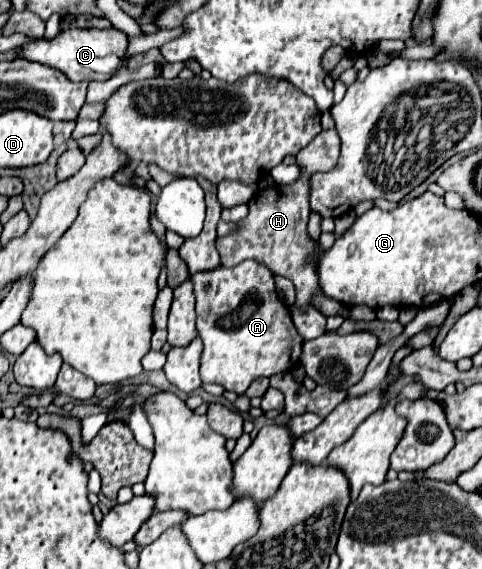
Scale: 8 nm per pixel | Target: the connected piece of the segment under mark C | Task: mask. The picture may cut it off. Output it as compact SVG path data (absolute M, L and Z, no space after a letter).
M116 28L108 30L66 30L52 40L36 40L32 44L22 46L22 58L32 62L40 62L64 72L73 82L104 81L128 60L128 36Z

